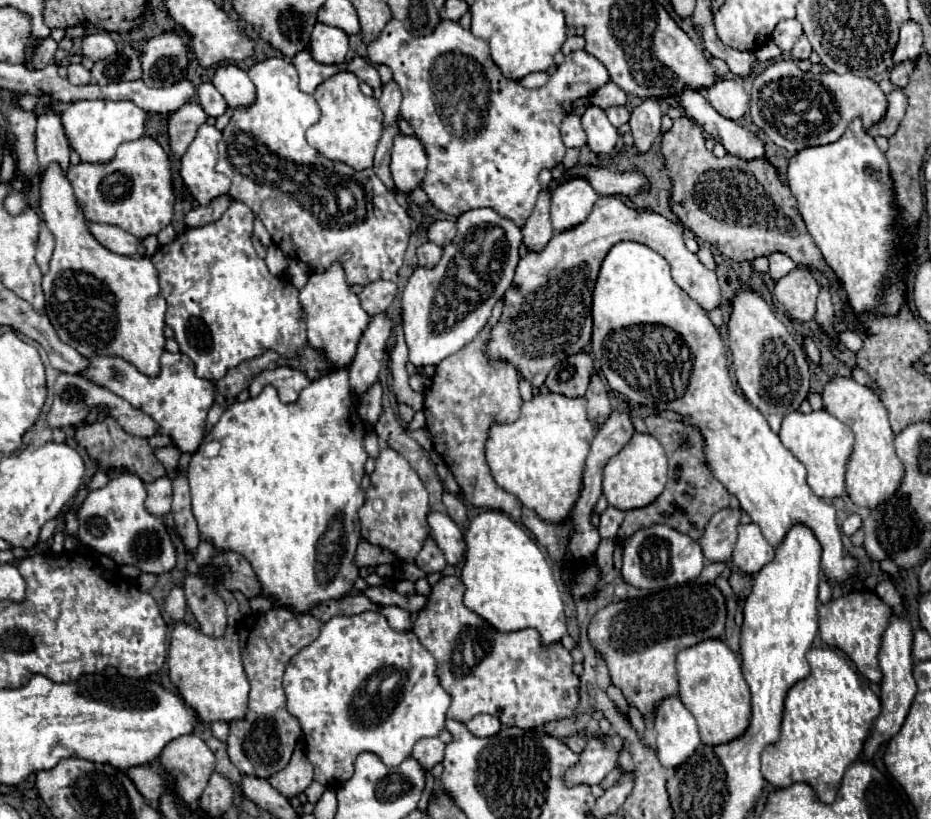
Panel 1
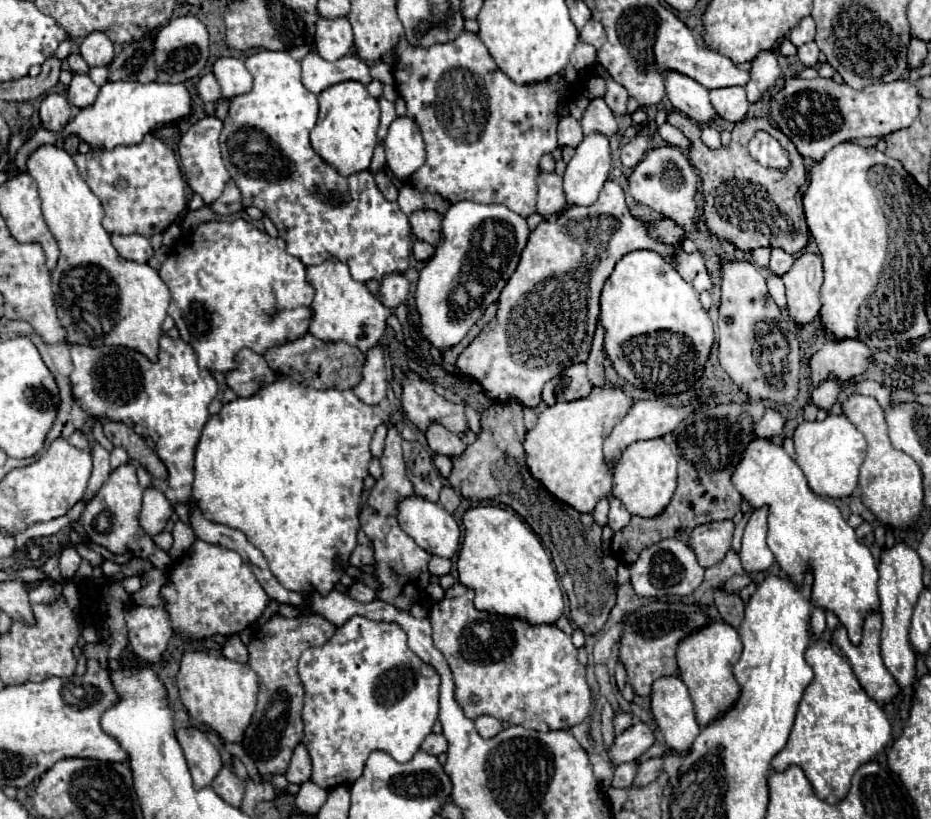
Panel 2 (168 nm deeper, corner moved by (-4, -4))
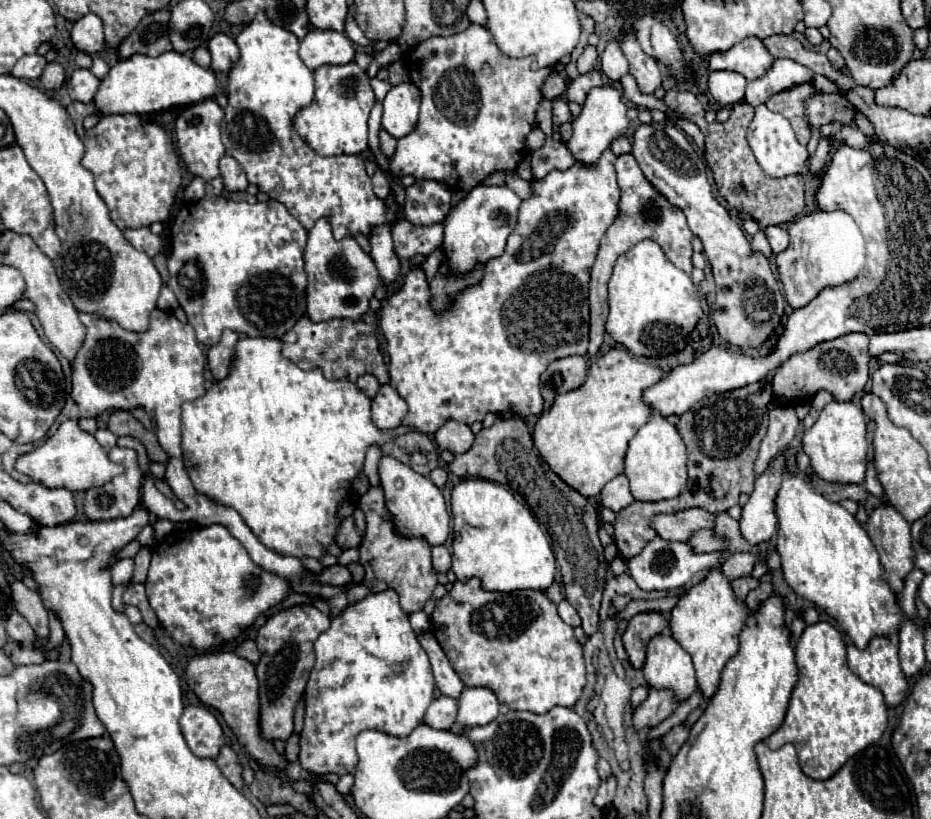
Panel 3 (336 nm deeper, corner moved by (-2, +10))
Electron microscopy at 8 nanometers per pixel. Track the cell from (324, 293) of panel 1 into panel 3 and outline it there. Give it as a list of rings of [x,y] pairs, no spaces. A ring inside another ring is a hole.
[[[320,219],[308,233],[304,261],[306,261],[304,269],[308,275],[306,309],[312,321],[328,321],[328,319],[358,321],[368,311],[368,303],[378,287],[378,273],[372,257],[362,251],[356,239],[346,237],[340,243],[334,241],[328,221]]]

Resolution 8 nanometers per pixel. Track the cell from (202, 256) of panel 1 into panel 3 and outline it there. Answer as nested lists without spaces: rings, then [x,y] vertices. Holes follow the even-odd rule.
[[[216,177],[214,181],[208,181],[206,183],[206,197],[200,199],[198,203],[194,203],[194,205],[184,207],[180,211],[180,215],[174,217],[174,225],[172,225],[172,253],[170,253],[170,259],[168,259],[170,279],[168,279],[166,285],[174,291],[180,307],[186,309],[186,317],[188,317],[188,323],[196,331],[196,339],[200,343],[204,343],[206,347],[214,347],[220,341],[224,329],[232,329],[232,331],[244,333],[248,337],[276,337],[276,339],[280,339],[306,313],[306,279],[308,277],[306,277],[306,271],[304,271],[304,249],[306,249],[306,237],[308,235],[306,235],[304,227],[278,201],[270,199],[266,203],[254,203],[254,205],[250,205],[246,201],[240,201],[240,203],[238,201],[226,201],[226,199],[222,199],[222,197],[218,197],[214,193],[214,183],[222,183],[222,177]]]

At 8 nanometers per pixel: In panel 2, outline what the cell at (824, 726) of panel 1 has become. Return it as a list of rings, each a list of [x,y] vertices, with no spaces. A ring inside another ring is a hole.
[[[828,641],[812,643],[806,649],[804,659],[812,667],[814,679],[808,685],[808,689],[804,691],[804,697],[800,701],[796,721],[790,731],[790,739],[788,739],[786,747],[772,759],[772,769],[784,771],[788,765],[798,765],[804,771],[804,775],[808,777],[808,781],[812,783],[814,793],[822,801],[840,803],[850,791],[850,779],[852,779],[854,771],[860,765],[868,763],[876,753],[880,753],[886,747],[886,743],[892,739],[892,729],[890,729],[890,723],[888,723],[882,707],[874,699],[870,699],[866,695],[866,691],[860,687],[858,679],[852,673],[850,663],[842,655],[838,655]]]

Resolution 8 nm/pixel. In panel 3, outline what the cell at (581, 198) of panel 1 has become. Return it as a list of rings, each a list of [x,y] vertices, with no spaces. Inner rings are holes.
[[[600,87],[592,89],[586,97],[586,103],[582,105],[582,113],[572,121],[574,133],[572,139],[566,143],[570,153],[578,163],[584,167],[594,167],[598,157],[610,147],[610,143],[618,137],[624,135],[628,129],[630,121],[626,117],[626,105],[622,103],[622,93],[618,87]]]

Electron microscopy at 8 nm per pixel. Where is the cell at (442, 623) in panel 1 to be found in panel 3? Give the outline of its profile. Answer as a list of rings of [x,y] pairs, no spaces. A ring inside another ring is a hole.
[[[476,577],[466,583],[456,581],[452,589],[436,601],[430,623],[434,637],[438,639],[462,683],[466,687],[490,689],[498,701],[510,709],[544,715],[558,705],[574,707],[586,687],[582,645],[574,637],[574,629],[560,619],[556,605],[542,591],[522,589],[512,593],[490,593],[480,587]]]

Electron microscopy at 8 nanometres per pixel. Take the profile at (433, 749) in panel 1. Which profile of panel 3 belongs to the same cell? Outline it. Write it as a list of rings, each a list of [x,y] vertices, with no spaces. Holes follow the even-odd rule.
[[[440,695],[428,707],[424,715],[424,723],[432,729],[450,729],[456,721],[456,711],[458,711],[458,703],[452,701],[450,697]]]

